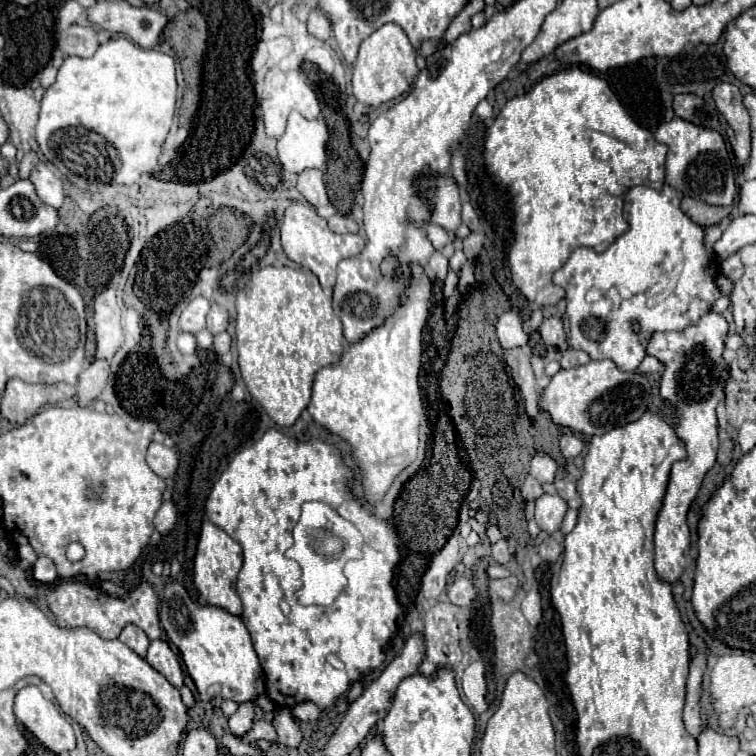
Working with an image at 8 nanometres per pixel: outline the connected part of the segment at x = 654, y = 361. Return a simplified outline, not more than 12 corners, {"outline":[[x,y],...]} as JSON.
{"outline":[[647,355],[637,367],[639,373],[661,373],[663,363]]}

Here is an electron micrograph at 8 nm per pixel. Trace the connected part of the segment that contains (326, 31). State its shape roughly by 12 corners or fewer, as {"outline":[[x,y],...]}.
{"outline":[[311,11],[307,31],[321,41],[331,37],[325,15]]}

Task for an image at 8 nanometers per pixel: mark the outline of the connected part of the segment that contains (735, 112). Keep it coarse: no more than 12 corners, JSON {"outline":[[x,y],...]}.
{"outline":[[717,83],[713,101],[735,131],[735,157],[749,159],[749,113],[737,85]]}

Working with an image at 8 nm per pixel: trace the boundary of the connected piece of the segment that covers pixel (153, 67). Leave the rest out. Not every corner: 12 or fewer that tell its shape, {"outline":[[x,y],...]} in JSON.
{"outline":[[67,57],[35,139],[71,185],[131,185],[173,123],[173,57]]}

